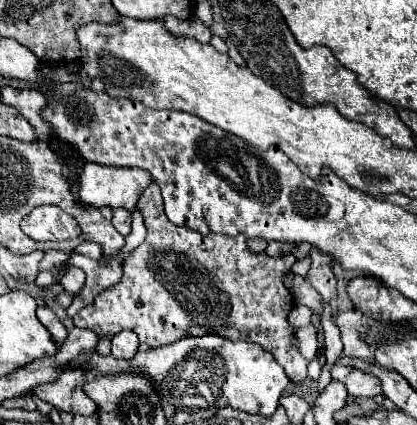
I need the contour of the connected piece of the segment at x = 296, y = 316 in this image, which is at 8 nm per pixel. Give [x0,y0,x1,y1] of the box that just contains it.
[288,306,312,328]

